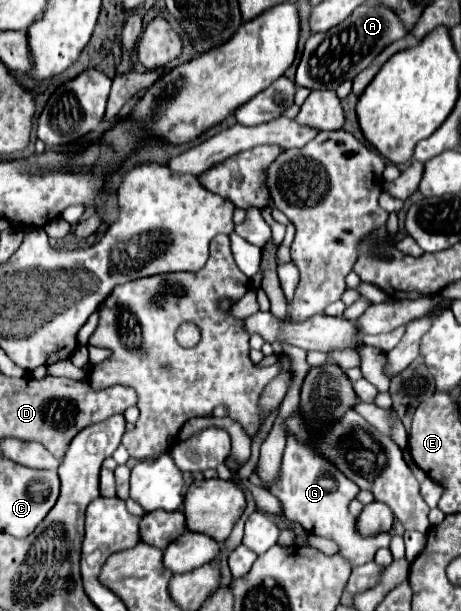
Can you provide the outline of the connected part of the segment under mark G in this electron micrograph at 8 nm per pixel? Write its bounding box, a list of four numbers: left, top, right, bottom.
[270,436,390,568]

